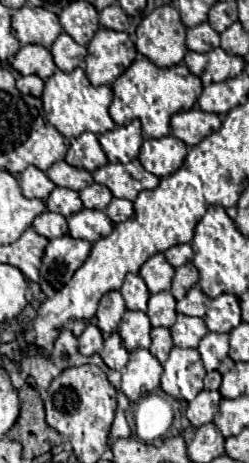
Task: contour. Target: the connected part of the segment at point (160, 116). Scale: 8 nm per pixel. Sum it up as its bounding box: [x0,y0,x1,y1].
[109,56,201,138]

